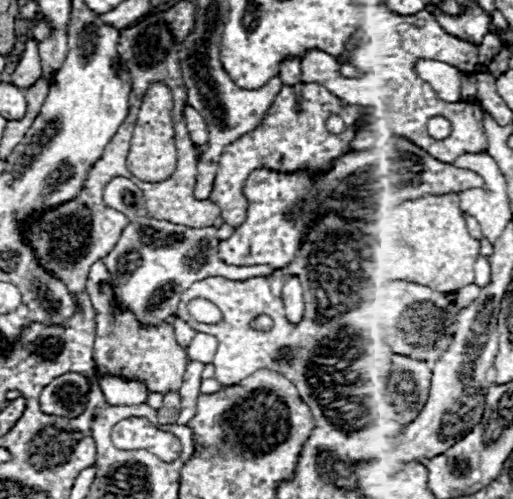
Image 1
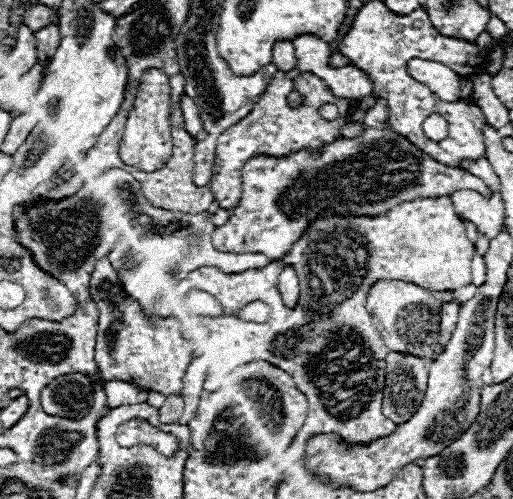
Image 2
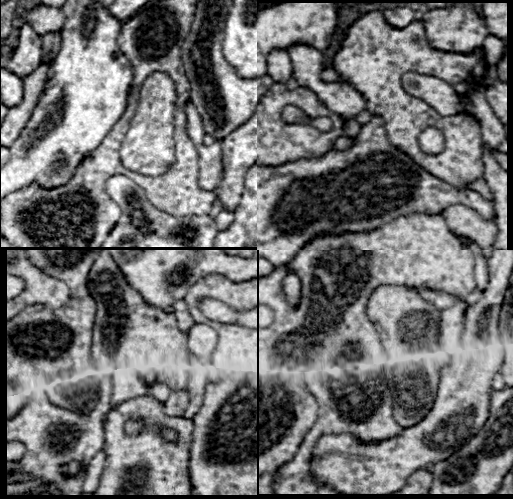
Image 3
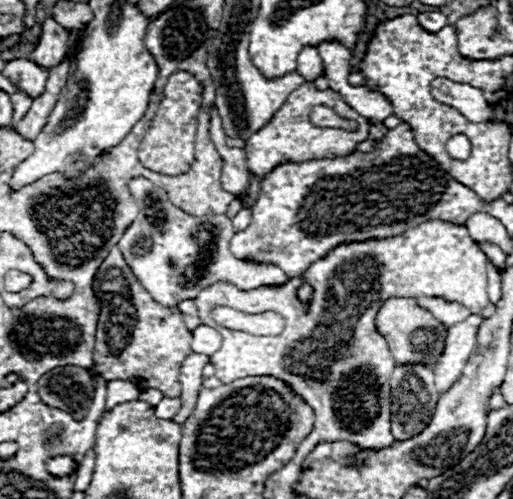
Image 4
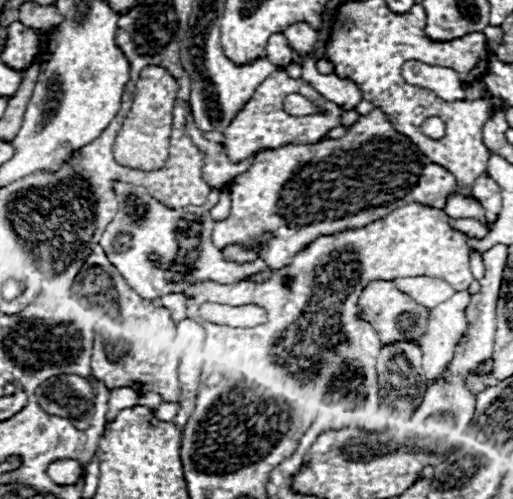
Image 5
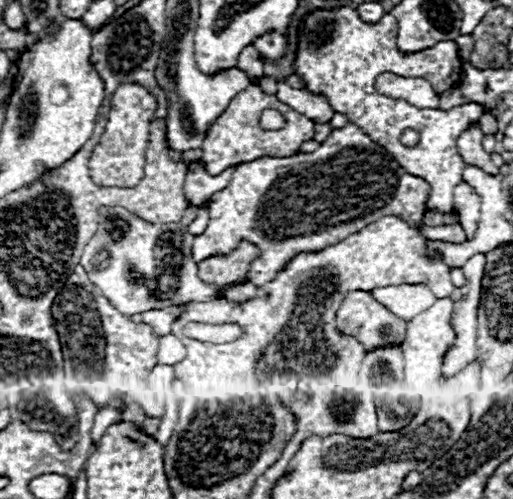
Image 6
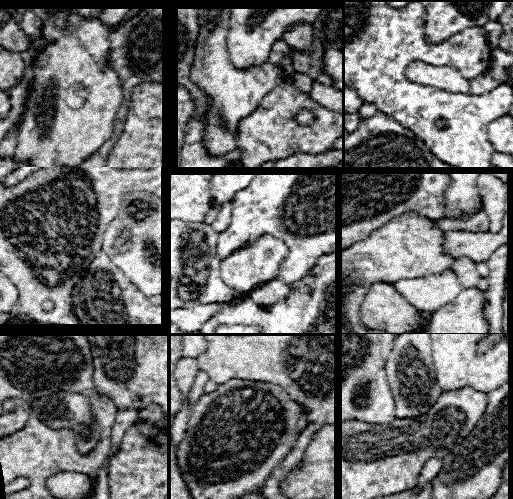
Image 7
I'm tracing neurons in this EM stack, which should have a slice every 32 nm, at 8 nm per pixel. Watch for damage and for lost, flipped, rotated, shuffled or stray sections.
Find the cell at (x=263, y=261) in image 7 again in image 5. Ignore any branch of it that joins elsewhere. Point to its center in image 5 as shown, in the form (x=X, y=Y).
(x=234, y=253)

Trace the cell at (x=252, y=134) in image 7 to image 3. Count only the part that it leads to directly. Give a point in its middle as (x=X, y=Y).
(x=267, y=141)

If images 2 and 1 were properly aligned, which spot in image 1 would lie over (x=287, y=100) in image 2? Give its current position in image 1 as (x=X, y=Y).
(x=292, y=111)

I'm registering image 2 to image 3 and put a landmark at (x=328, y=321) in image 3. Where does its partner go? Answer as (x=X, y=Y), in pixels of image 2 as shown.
(x=326, y=316)

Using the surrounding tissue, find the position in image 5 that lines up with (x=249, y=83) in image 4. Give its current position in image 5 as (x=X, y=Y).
(x=221, y=76)

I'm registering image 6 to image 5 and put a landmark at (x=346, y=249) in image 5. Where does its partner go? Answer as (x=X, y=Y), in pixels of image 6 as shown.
(x=325, y=262)

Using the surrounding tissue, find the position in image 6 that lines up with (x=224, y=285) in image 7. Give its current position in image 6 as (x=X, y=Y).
(x=199, y=286)

